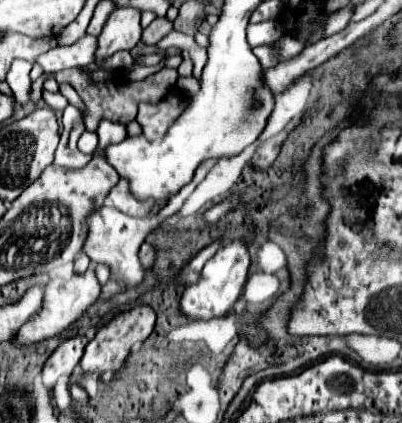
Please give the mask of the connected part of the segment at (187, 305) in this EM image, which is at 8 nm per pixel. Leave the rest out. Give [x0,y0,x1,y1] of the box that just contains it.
[180,242,250,320]

